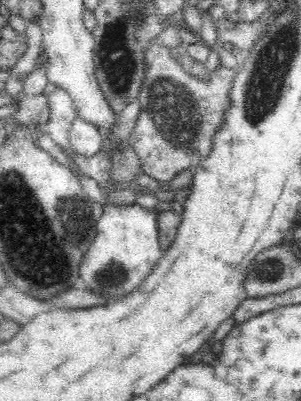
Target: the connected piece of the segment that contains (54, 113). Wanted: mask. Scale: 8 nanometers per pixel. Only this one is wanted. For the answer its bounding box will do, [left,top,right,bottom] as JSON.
[46,85,77,148]

